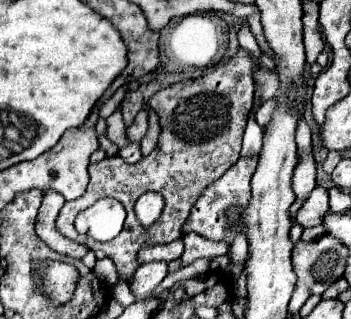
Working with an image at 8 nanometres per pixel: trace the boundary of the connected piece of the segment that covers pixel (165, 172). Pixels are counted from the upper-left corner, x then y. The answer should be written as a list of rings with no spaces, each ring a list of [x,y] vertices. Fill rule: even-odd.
[[[240,48],[224,66],[216,68],[214,72],[202,78],[182,80],[156,92],[148,100],[148,106],[154,108],[160,118],[158,146],[152,150],[150,156],[144,156],[136,164],[126,164],[120,156],[104,158],[98,164],[90,164],[90,184],[86,188],[86,196],[76,202],[64,204],[56,220],[58,232],[80,244],[86,244],[94,252],[104,250],[104,254],[114,262],[118,278],[128,284],[140,266],[140,248],[146,244],[154,246],[178,240],[182,224],[204,188],[218,180],[232,164],[238,162],[242,132],[246,128],[248,112],[252,108],[254,70],[256,60],[250,56],[250,52]],[[144,192],[160,192],[164,198],[164,210],[150,228],[144,228],[134,214],[134,204]],[[100,196],[116,196],[116,200],[120,200],[124,208],[128,208],[124,232],[120,232],[110,242],[96,242],[90,236],[78,234],[74,228],[74,218],[80,208],[92,206],[92,200],[100,200]]]

